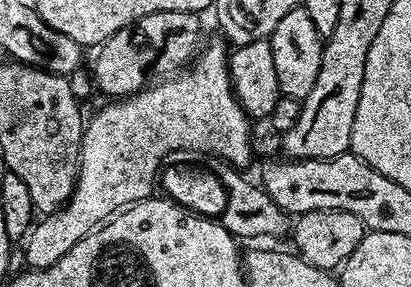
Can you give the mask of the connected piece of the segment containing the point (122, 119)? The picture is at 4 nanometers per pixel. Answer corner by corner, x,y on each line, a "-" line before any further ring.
211,44
206,48
207,45
196,55
193,63
178,74
152,83
132,96
112,99
92,120
90,117
86,121
75,189
63,207
46,213
27,233
25,245
27,244
28,269
53,266
57,258
69,254
69,250
73,250
73,246
77,246
81,238
106,224
112,216
137,202
152,199
154,192
151,191
156,191
161,169
165,161
171,158
166,156
171,156
174,152
204,152
207,156
220,156
218,159
230,164
232,168
246,169
246,164
251,160
253,120
235,96
228,49
223,49
219,44

